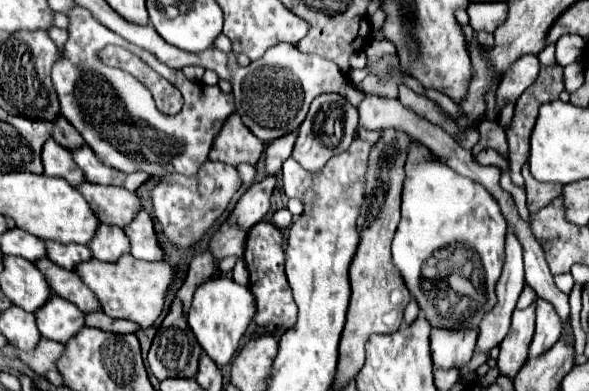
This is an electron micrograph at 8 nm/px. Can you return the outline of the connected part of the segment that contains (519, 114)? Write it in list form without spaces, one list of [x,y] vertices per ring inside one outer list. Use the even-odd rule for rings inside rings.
[[[556,65],[554,69],[552,69],[552,73],[556,73],[556,75],[550,75],[548,69],[542,69],[540,75],[538,75],[538,79],[536,79],[536,83],[530,85],[530,87],[518,97],[518,101],[516,101],[516,109],[514,109],[514,117],[512,117],[510,125],[506,127],[506,137],[508,137],[508,147],[510,147],[510,149],[508,149],[510,179],[512,179],[512,183],[518,185],[518,187],[524,187],[524,179],[522,179],[520,169],[522,169],[522,165],[526,163],[526,159],[528,159],[528,155],[530,155],[530,133],[532,133],[532,129],[534,129],[534,123],[536,123],[538,107],[540,107],[542,103],[546,103],[546,101],[556,101],[558,95],[564,91],[562,67]],[[554,69],[556,69],[556,71],[554,71]],[[554,91],[556,91],[556,95],[554,95]]]

